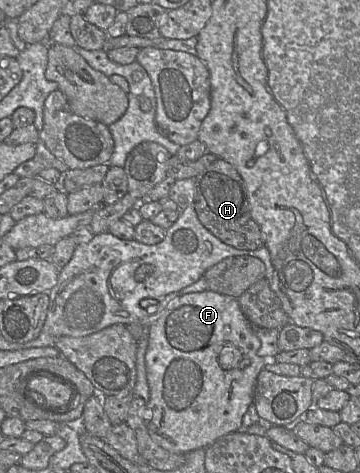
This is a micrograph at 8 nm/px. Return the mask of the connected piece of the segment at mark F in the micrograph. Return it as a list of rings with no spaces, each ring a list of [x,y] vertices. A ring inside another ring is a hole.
[[[205,290],[184,294],[173,299],[166,308],[148,325],[148,346],[145,354],[147,379],[150,399],[146,404],[145,423],[151,438],[162,448],[174,453],[188,453],[199,448],[206,448],[220,437],[242,429],[242,419],[253,403],[258,374],[266,360],[258,355],[261,342],[255,333],[254,326],[241,310],[238,298]]]

